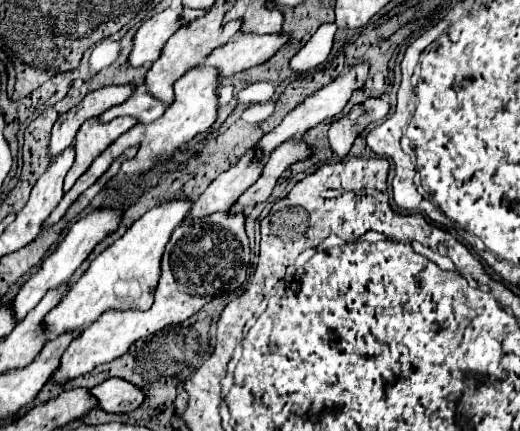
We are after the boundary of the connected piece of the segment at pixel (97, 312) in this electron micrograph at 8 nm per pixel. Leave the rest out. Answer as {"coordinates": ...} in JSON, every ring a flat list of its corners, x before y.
{"coordinates":[[182,197,168,201,144,213,112,247,102,251,88,267,88,271,70,287,62,303,46,317,48,335,56,337,64,331,84,329,92,325,108,309,148,309,152,305,152,289,160,279,162,251,172,231,186,219,192,209,192,199]]}

